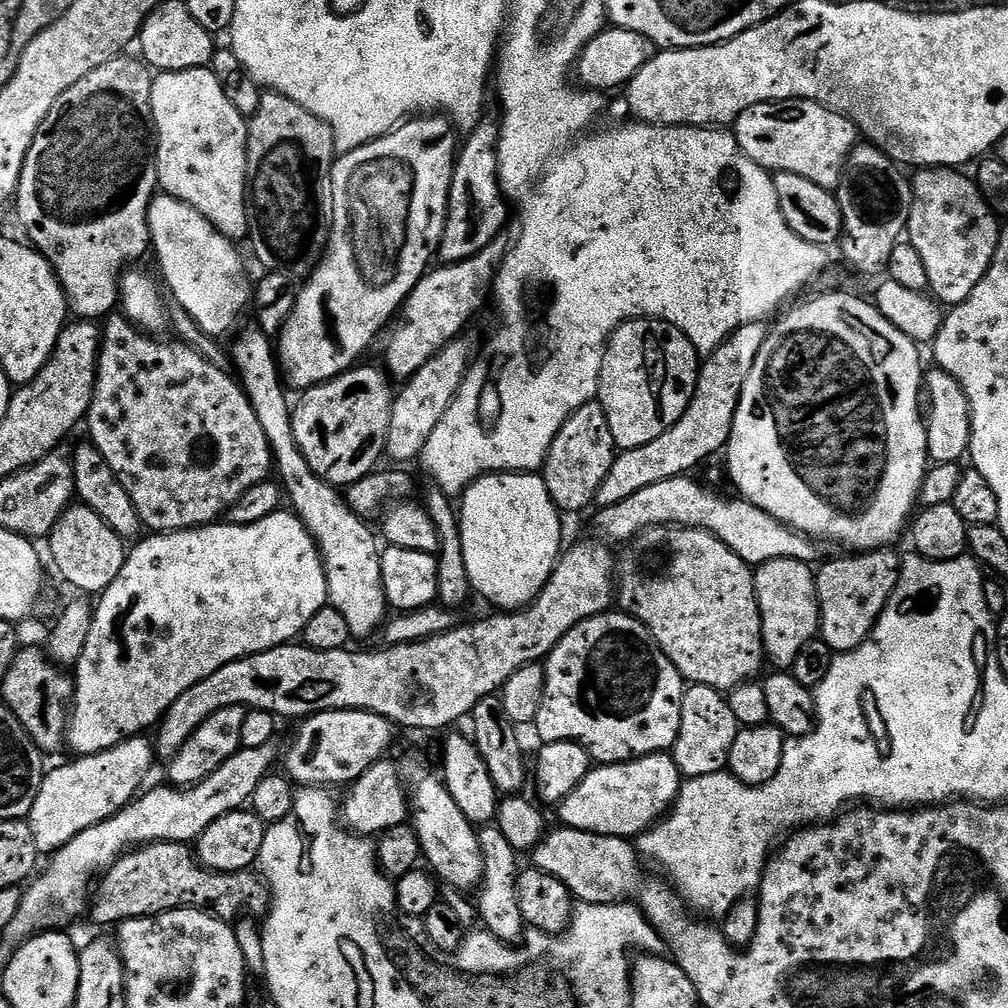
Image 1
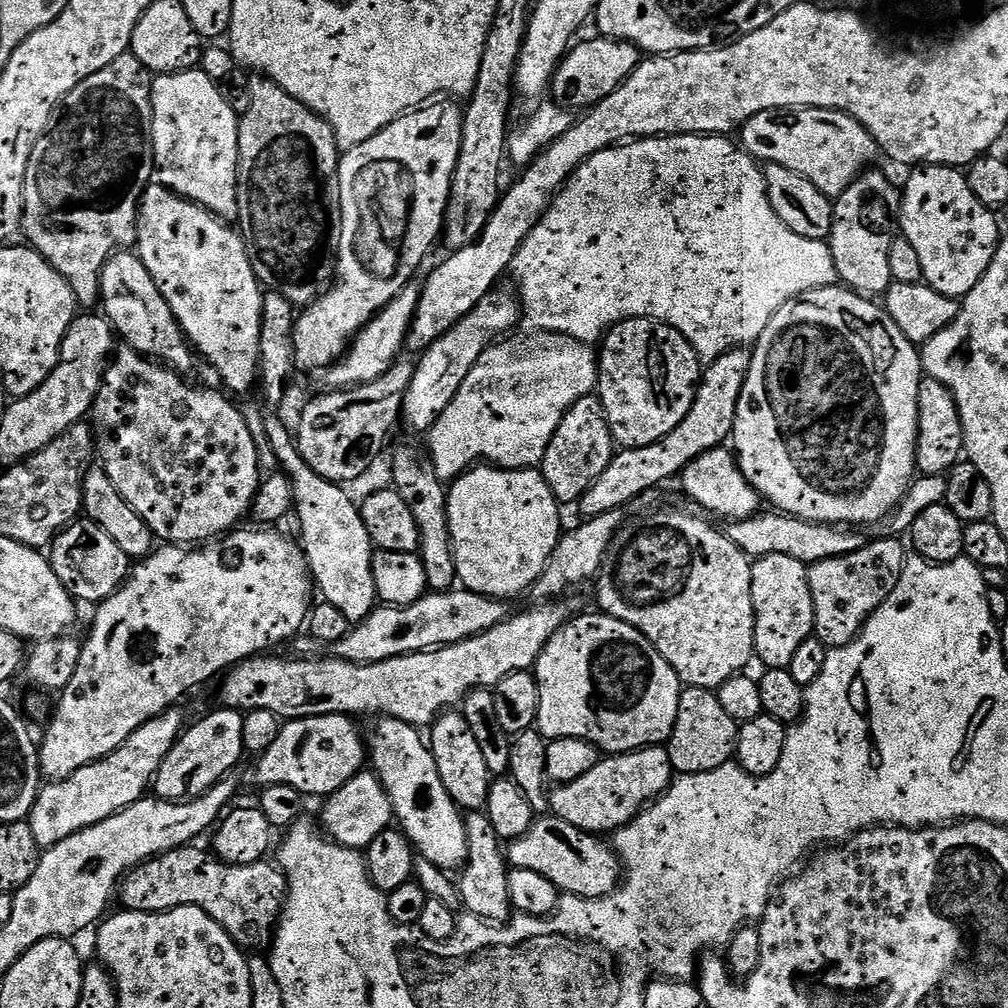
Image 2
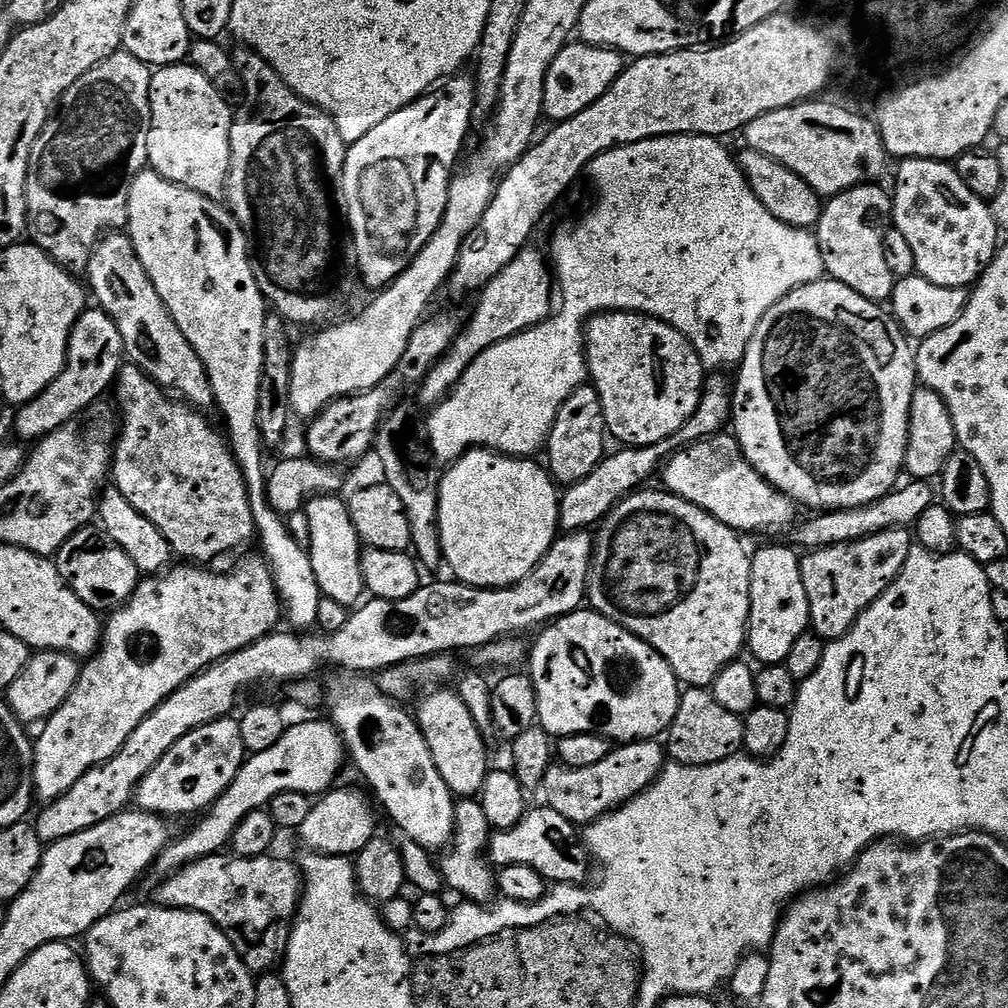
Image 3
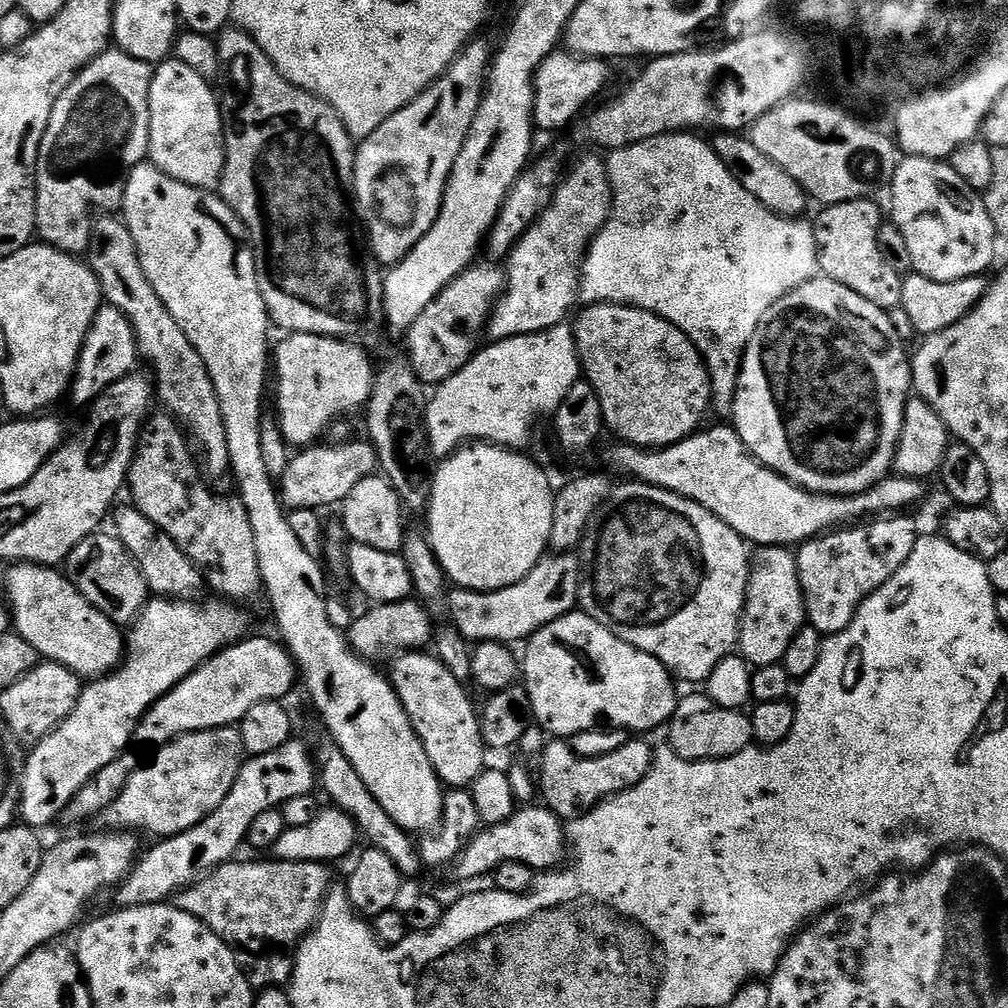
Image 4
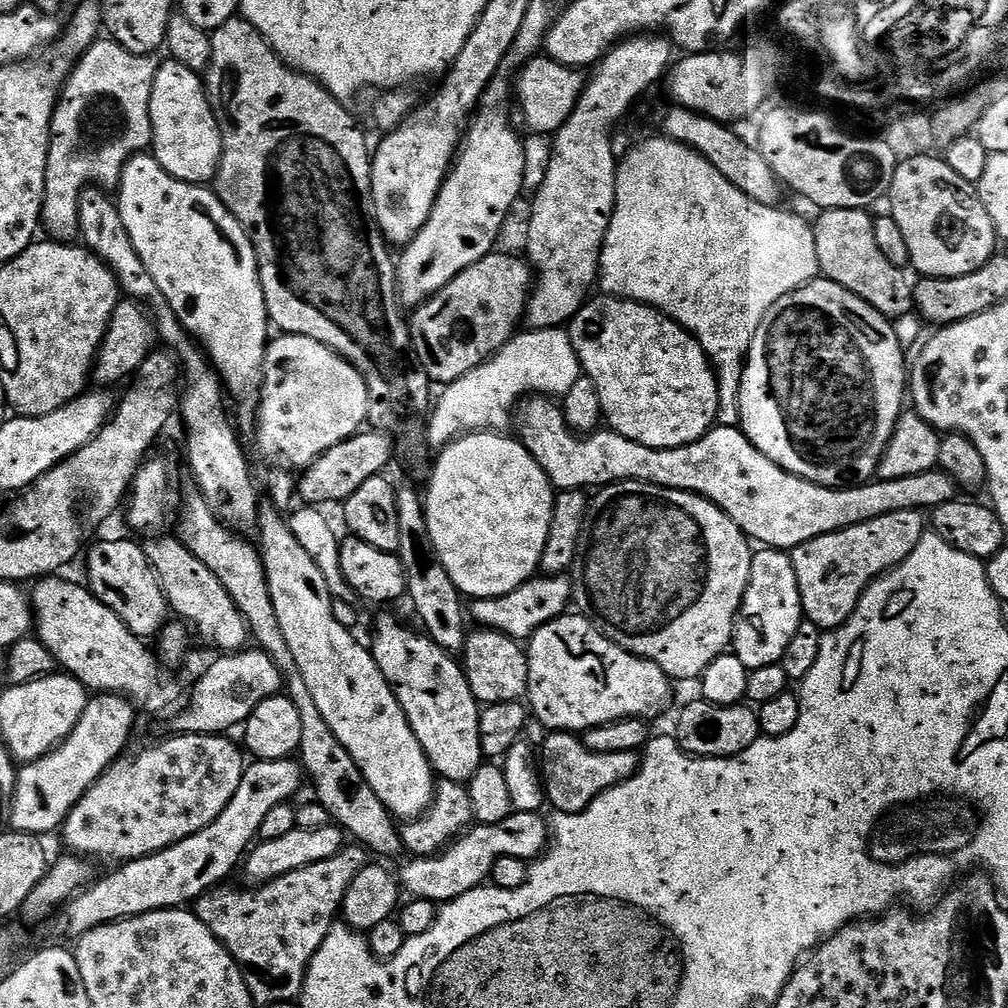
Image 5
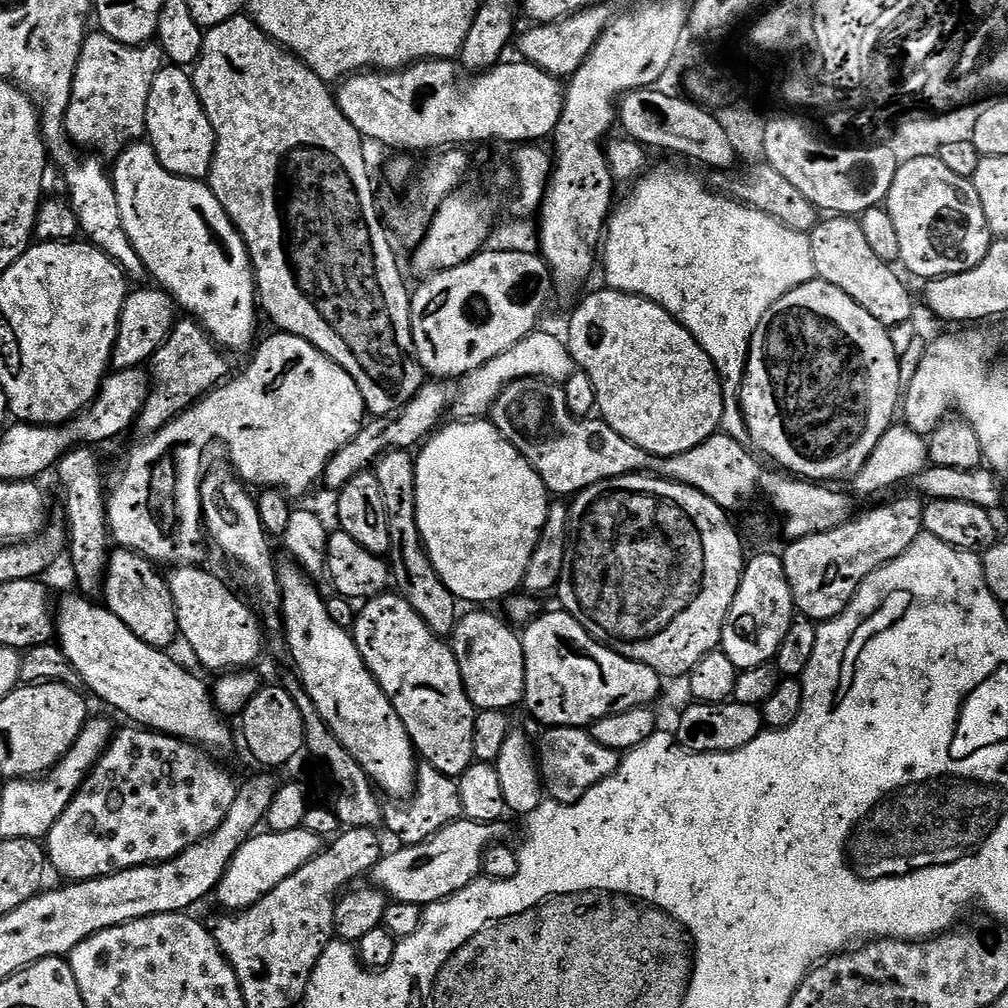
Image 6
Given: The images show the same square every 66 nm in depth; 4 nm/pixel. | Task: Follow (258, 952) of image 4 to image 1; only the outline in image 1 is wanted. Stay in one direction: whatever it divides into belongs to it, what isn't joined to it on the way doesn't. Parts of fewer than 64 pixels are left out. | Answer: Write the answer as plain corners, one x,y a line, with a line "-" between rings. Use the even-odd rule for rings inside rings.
145,844
135,850
129,850
120,857
119,860
114,862
114,866
110,866
108,871
100,877
98,883
94,888
94,895
90,900
90,917
96,924
112,924
111,926
119,926
123,920
133,920
134,918
146,918
147,916
157,916
163,912
169,912
175,908
197,908
200,912
208,912
212,916
217,916
219,920
227,920
229,922
235,922
241,919
243,910
247,904
252,904
256,900
256,895
259,894
261,888
262,892
262,880
255,871
247,870
243,872
224,873
224,872
209,872
199,860
196,859
193,849
186,844

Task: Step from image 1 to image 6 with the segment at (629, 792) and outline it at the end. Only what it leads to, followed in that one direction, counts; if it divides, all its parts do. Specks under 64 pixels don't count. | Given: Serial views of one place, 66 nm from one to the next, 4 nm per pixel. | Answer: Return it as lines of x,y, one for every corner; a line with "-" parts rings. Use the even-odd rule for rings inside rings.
554,728
544,730
538,739
538,767
545,793
559,804
578,802
598,782
610,778
618,770
622,756
614,750
606,750
594,742
591,731
584,728

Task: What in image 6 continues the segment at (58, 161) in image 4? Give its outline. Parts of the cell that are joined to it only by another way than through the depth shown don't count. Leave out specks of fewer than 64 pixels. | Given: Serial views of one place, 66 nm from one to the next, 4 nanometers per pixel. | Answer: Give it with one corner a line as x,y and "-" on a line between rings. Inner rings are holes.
102,31
93,32
84,38
64,125
77,149
115,158
145,135
150,86
166,61
155,42
123,44

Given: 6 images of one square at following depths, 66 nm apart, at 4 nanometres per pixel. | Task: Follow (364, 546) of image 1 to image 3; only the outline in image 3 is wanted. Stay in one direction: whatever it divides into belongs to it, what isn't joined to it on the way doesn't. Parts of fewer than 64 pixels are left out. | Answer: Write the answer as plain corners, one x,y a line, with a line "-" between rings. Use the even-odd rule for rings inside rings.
339,495
313,496
306,505
310,530
308,531
308,557
312,559
314,574
321,593
334,602
351,609
365,599
362,574
362,545
358,530
350,518
350,510

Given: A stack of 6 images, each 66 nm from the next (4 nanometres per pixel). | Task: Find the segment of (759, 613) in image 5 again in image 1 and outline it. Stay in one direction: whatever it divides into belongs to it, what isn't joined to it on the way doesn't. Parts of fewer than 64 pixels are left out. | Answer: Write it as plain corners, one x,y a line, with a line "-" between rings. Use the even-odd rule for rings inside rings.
778,558
774,562
759,565
756,578
756,601
760,611
760,629
764,654
769,665
776,670
791,669
794,658
806,646
817,639
820,630
820,603
816,593
816,572
813,565
790,558

